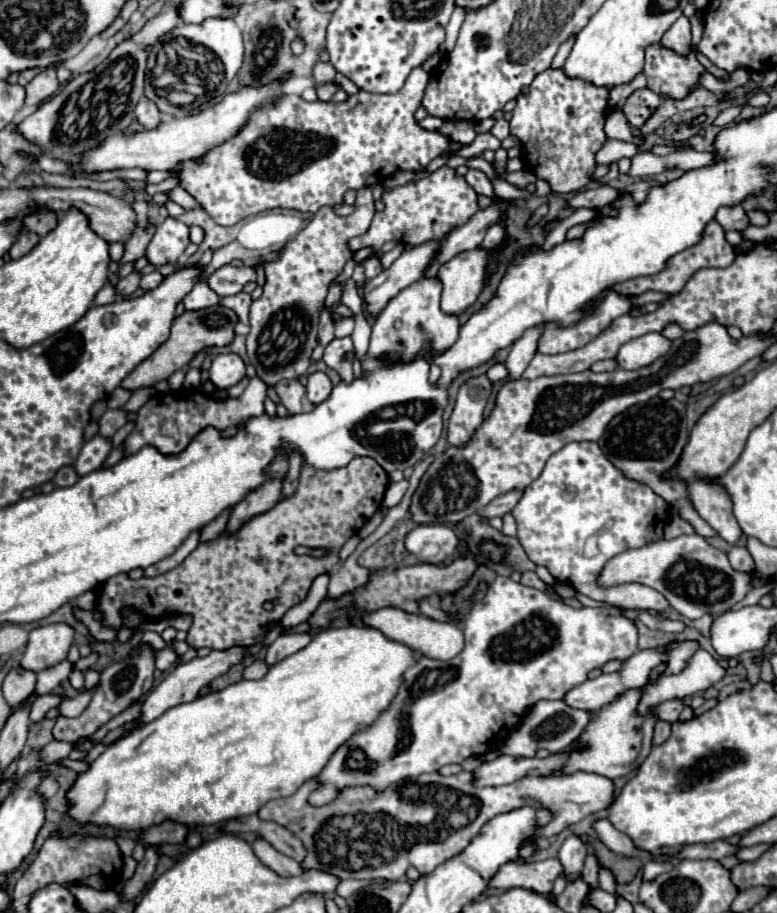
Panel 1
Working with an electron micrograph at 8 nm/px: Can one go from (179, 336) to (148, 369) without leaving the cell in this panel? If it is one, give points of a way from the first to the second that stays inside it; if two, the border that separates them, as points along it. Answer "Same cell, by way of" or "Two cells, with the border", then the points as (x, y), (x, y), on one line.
Same cell, by way of (165, 354)

